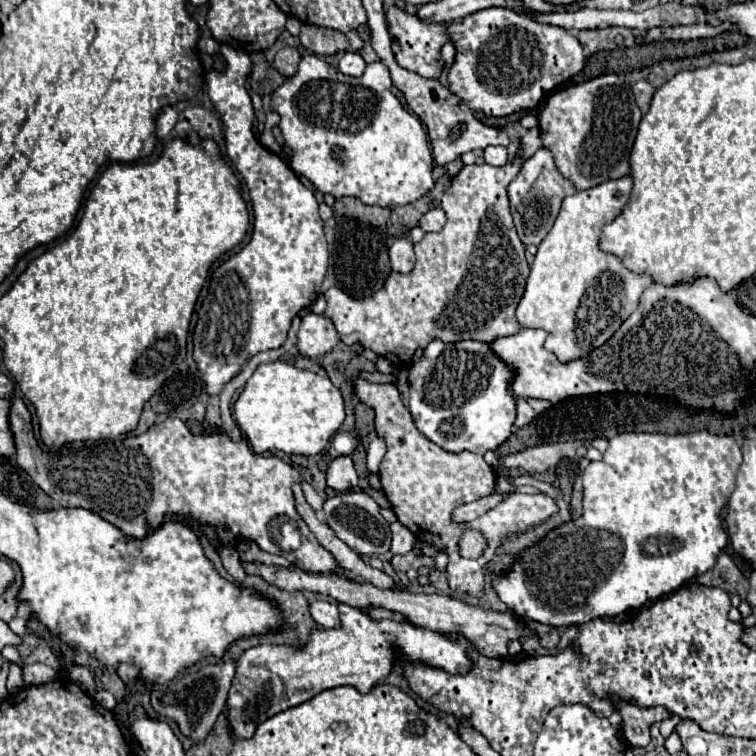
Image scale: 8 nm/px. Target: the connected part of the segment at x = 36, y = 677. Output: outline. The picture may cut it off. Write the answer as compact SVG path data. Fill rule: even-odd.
M25 664L23 678L25 678L25 686L37 686L37 684L45 684L49 680L55 680L57 672L45 664Z

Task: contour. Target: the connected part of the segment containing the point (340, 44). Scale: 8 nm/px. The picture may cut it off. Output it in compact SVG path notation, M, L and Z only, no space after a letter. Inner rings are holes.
M303 24L299 38L305 48L317 54L335 54L339 50L357 52L363 46L363 40L355 30L343 34L331 28L317 28L313 24Z

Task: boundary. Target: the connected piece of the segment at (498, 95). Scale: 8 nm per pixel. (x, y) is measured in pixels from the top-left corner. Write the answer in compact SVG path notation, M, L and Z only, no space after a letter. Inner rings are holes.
M485 8L447 24L445 34L457 54L449 68L449 90L473 112L509 116L535 108L545 94L579 74L585 56L577 36L565 28L537 24L533 18L511 8Z

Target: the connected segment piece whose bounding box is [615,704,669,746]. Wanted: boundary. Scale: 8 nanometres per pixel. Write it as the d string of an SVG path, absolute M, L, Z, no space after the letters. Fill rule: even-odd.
M617 704L615 710L621 714L623 736L631 746L647 746L649 744L649 726L653 722L661 722L669 716L669 712L661 706L637 708L637 704Z

